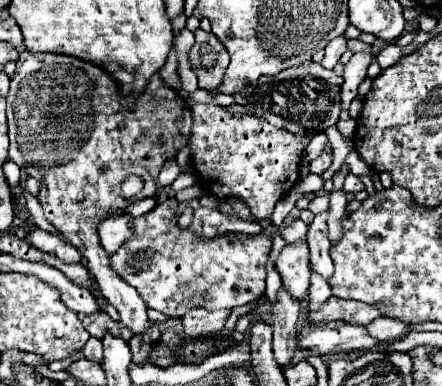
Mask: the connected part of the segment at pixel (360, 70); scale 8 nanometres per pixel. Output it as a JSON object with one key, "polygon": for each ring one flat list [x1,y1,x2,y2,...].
{"polygon":[[373,46,373,54,353,54,353,58,345,64,343,72,343,84,341,84,341,106,343,110,349,110,351,100,357,96,357,86,365,80,367,76,367,66,371,64,373,56,379,52,379,46]]}

